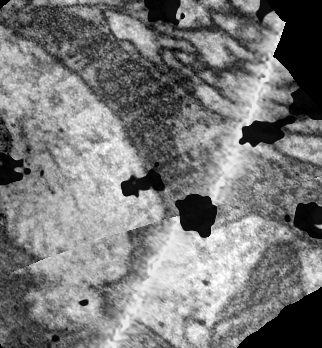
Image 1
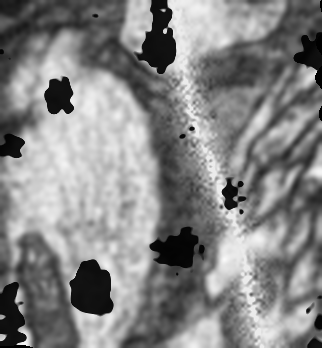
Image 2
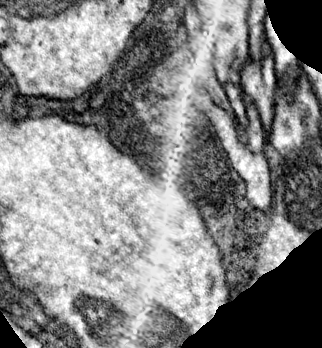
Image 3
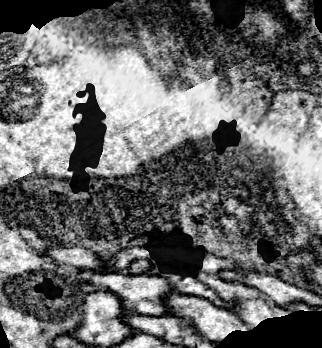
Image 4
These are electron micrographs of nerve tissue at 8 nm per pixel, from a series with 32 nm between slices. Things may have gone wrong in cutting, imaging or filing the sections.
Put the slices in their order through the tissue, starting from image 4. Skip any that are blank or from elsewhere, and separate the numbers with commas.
4, 1, 2, 3

